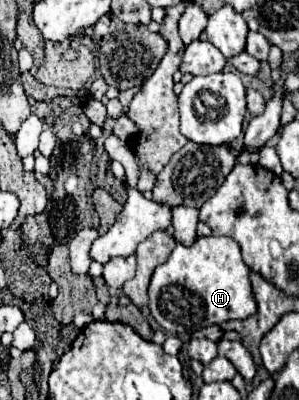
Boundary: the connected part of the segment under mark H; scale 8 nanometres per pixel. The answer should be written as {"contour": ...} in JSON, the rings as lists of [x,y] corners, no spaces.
{"contour":[[[198,237],[190,247],[178,243],[150,279],[150,315],[162,331],[172,335],[192,335],[208,325],[246,319],[256,311],[248,273],[250,269],[242,261],[240,245],[232,237]]]}

